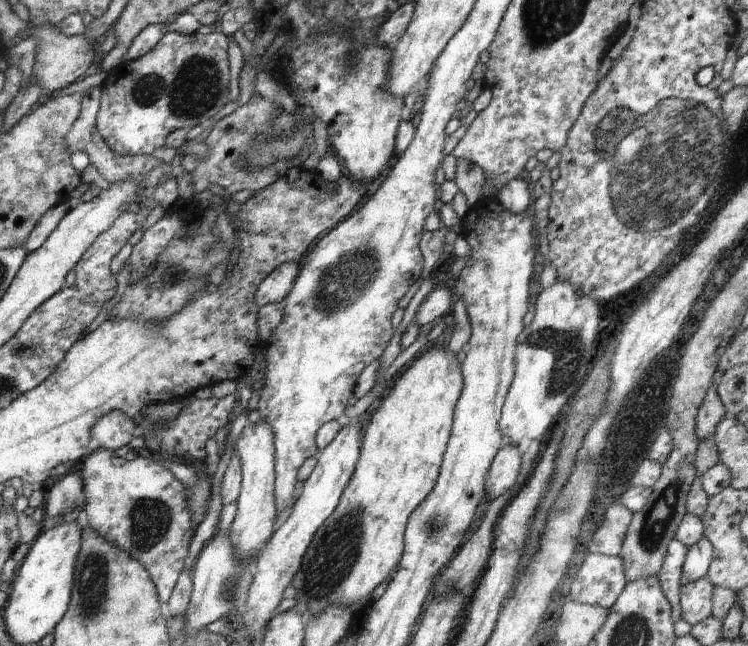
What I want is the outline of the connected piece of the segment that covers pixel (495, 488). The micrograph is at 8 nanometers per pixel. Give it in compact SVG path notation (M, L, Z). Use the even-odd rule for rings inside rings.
M507 443L496 453L488 476L486 476L486 497L494 500L506 494L520 476L522 455L514 444Z

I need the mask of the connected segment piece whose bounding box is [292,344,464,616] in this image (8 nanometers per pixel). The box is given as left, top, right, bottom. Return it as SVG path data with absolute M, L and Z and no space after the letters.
M446 344L432 347L416 358L397 378L388 395L370 410L366 432L361 440L360 458L340 496L336 510L320 526L310 543L300 570L292 579L298 592L298 604L304 604L308 616L324 612L328 606L357 608L368 600L371 592L398 568L404 552L404 530L410 514L434 490L448 438L453 426L456 403L464 390L461 363Z

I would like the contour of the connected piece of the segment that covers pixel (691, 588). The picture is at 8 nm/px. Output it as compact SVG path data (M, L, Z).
M704 578L694 582L685 580L680 588L680 604L683 619L694 626L708 618L712 612L712 592L715 586Z

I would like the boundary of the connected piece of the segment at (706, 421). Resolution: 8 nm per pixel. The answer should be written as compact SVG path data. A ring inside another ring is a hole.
M711 382L696 415L695 433L697 438L700 441L712 439L718 423L726 416L728 416L728 412L718 396L717 384Z

